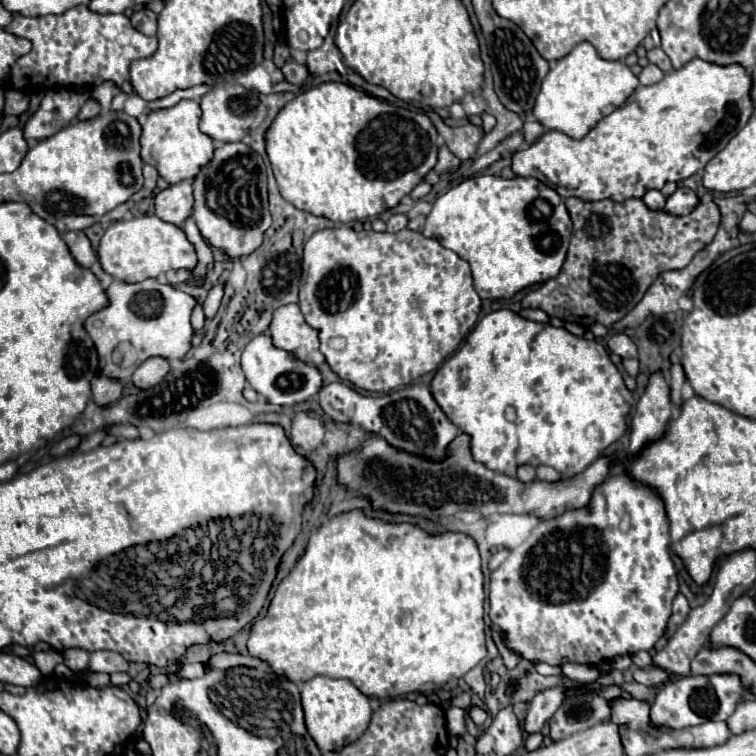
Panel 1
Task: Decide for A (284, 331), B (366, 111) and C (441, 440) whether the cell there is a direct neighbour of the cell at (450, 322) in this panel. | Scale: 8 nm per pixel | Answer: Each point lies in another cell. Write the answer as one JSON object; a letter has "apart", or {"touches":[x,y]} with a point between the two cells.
{"A":{"touches":[314,328]},"B":{"touches":[344,223]},"C":{"touches":[400,387]}}

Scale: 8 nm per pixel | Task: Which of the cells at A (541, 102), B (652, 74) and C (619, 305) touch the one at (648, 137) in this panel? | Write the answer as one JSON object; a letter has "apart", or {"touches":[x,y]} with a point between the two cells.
{"A":{"touches":[595,124]},"B":{"touches":[653,83]},"C":{"touches":[602,199]}}

